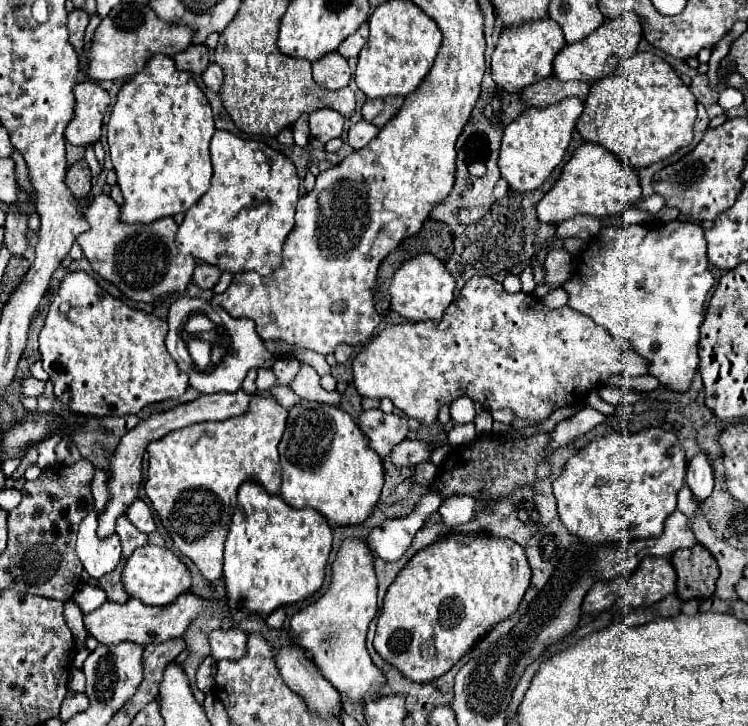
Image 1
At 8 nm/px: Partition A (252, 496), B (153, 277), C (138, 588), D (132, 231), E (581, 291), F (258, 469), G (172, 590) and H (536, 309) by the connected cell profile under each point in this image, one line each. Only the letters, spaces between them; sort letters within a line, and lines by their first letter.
A
B D
C G
E
F
H

